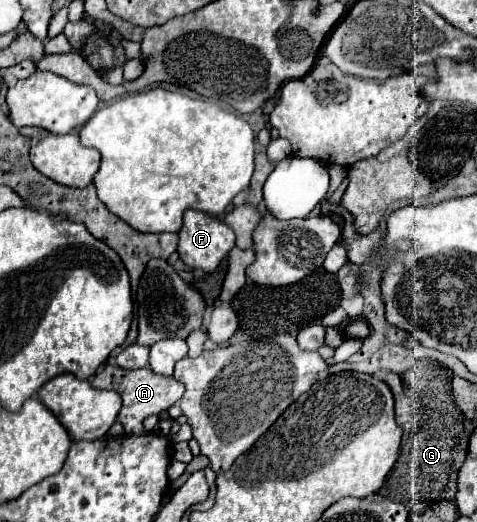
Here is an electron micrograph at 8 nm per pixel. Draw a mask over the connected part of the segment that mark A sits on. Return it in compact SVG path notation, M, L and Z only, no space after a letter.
M103 365L97 371L93 385L97 389L111 389L111 391L117 391L121 395L123 407L121 407L117 419L125 427L127 435L145 435L147 431L143 427L143 421L149 415L159 415L159 413L167 411L171 405L175 405L183 397L183 391L185 391L183 383L175 381L173 377L157 375L151 369L147 369L147 367L129 371L129 369L121 369L121 367L115 367L115 365Z

